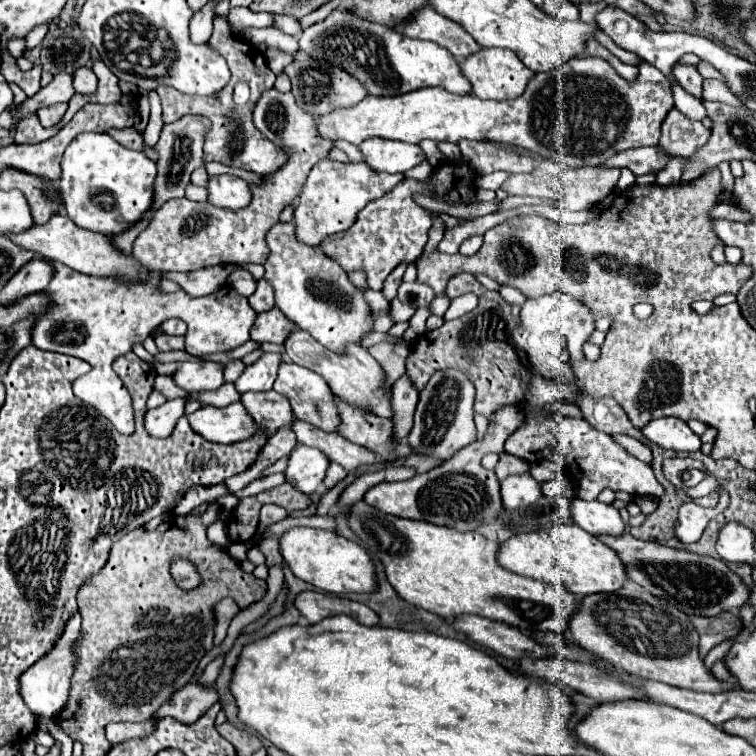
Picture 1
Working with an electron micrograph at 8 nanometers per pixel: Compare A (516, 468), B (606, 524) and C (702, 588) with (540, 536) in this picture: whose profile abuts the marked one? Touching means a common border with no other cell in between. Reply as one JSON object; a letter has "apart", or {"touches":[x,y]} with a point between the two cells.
{"A":"apart","B":{"touches":[584,529]},"C":{"touches":[616,554]}}

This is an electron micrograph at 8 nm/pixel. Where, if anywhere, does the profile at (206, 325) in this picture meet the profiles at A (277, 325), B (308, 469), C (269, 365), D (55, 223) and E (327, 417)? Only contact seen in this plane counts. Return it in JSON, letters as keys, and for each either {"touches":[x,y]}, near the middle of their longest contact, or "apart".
{"A":{"touches":[252,326]},"B":"apart","C":"apart","D":{"touches":[104,275]},"E":"apart"}

